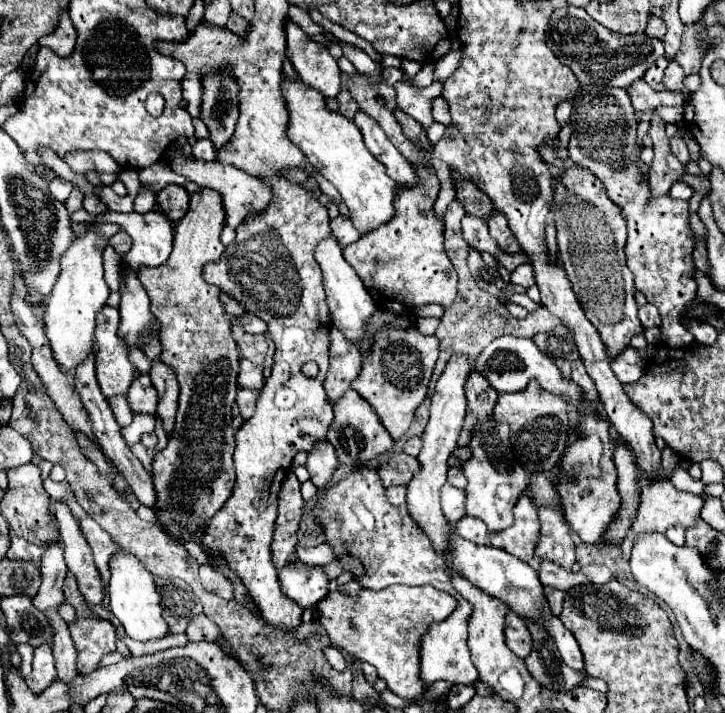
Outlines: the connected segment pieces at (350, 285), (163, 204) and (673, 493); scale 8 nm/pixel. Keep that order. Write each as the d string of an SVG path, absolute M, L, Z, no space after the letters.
M333 235L319 241L319 245L315 249L315 261L319 263L319 267L323 271L323 285L325 285L327 303L329 303L329 311L331 311L331 319L333 319L335 327L339 327L347 335L349 341L357 343L363 353L367 353L371 343L365 339L365 319L369 319L371 313L375 311L375 303L371 301L371 295L367 293L367 289L365 289L363 281L359 279L359 275L355 273L355 269L345 261L343 247L335 241Z
M167 185L157 193L157 207L167 219L177 223L189 209L189 193L181 185Z
M667 479L667 481L655 481L655 483L645 483L641 487L641 503L635 511L635 519L631 523L631 531L633 535L639 533L665 533L665 529L669 525L683 525L689 527L699 519L699 513L703 509L703 497L693 495L693 493L685 493L675 489L675 485Z

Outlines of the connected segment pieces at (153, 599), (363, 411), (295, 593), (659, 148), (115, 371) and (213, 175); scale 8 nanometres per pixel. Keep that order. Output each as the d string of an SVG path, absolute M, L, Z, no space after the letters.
M119 549L111 561L111 579L107 593L111 597L111 611L125 627L127 635L137 641L151 641L169 635L169 625L163 619L163 609L159 605L159 593L155 589L153 575L145 569L145 565L133 555Z
M349 389L345 393L345 397L335 403L333 409L335 409L335 419L331 423L331 429L327 431L327 441L335 447L337 459L341 463L353 465L353 463L371 461L377 455L391 449L391 445L393 445L391 435L387 433L387 429L383 429L383 425L379 425L379 415L367 407L367 401L363 401L359 397L359 393Z
M289 563L279 571L279 587L301 609L315 607L319 601L323 601L323 597L327 597L327 583L329 581L321 569L305 573Z
M655 113L651 119L651 129L649 135L653 139L653 151L655 159L649 169L649 183L651 183L651 195L661 197L669 193L671 185L681 179L683 175L683 165L671 155L669 149L669 139L665 137L665 121Z
M107 305L99 311L95 327L97 349L97 381L105 397L129 391L135 367L127 359L127 345L119 341L119 309Z
M177 151L175 157L169 161L169 167L177 175L187 177L189 181L197 183L199 187L211 187L211 189L219 191L221 197L223 197L225 209L231 209L231 211L225 211L225 213L227 213L227 225L233 227L233 229L239 223L243 223L243 219L249 217L251 213L261 213L263 209L267 209L267 205L273 197L269 185L263 185L257 177L251 177L251 175L247 175L247 173L243 173L243 171L231 167L231 165L223 165L219 161L199 161L193 155L183 155L183 151Z

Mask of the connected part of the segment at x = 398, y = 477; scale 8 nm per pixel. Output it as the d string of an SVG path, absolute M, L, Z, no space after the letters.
M393 453L387 463L383 463L377 473L385 487L391 485L407 485L411 481L411 475L419 471L419 463L415 457L407 453Z

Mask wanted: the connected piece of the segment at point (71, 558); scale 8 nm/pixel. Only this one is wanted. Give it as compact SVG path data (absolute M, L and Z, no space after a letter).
M65 501L55 503L55 517L59 523L59 535L65 547L65 561L79 581L79 591L89 603L101 603L103 581L93 563L93 555L85 541L85 535L79 529L79 521L71 515Z

